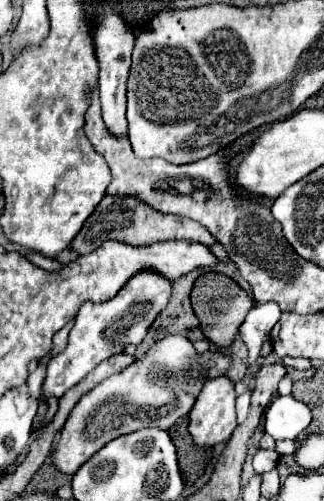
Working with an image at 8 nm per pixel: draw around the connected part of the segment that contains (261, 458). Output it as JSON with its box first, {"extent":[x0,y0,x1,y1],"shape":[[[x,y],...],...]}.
{"extent":[253,451,279,473],"shape":[[[257,451],[255,457],[253,457],[253,469],[255,473],[265,473],[265,471],[271,471],[277,467],[277,461],[279,461],[279,453],[277,451]]]}

